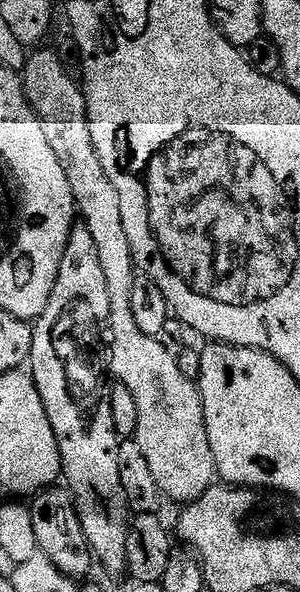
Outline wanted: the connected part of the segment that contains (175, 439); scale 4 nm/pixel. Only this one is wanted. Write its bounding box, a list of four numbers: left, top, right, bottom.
[20,49,216,505]

